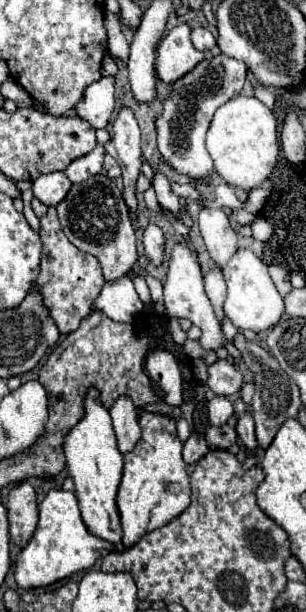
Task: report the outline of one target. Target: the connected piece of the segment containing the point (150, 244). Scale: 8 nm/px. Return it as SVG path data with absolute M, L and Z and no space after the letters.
M148 224L144 230L144 254L152 266L160 266L164 260L164 232L156 224Z

